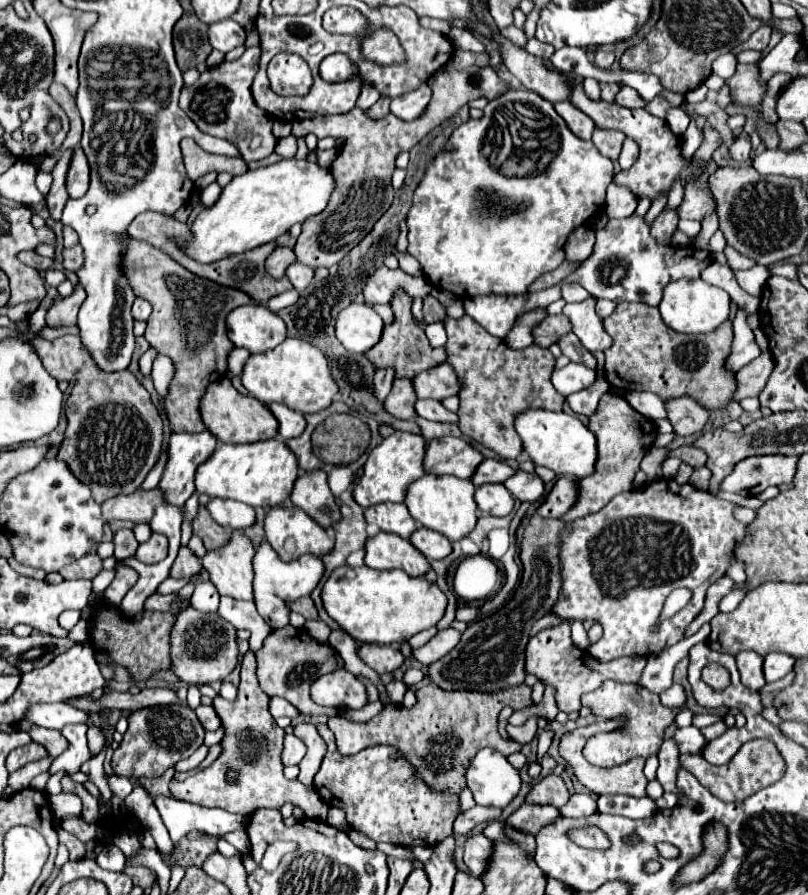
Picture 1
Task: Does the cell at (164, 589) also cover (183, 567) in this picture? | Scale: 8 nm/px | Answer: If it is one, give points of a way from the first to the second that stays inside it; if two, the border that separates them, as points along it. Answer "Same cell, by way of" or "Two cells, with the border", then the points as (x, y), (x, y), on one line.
Two cells, with the border (170, 578), (173, 578), (174, 580), (185, 580), (193, 577), (194, 575), (198, 575)

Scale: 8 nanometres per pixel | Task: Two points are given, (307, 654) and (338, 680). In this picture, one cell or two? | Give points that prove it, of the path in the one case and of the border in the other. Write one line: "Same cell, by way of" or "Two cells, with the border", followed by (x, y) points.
Two cells, with the border (341, 711), (317, 705), (311, 697), (310, 690), (313, 683), (319, 677), (345, 668)

